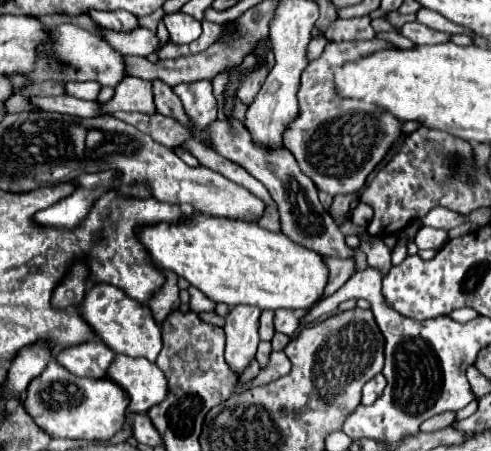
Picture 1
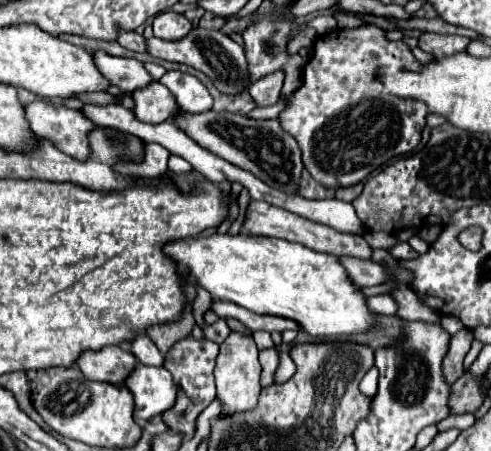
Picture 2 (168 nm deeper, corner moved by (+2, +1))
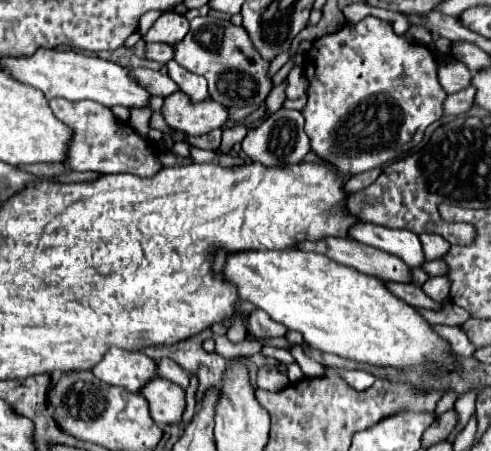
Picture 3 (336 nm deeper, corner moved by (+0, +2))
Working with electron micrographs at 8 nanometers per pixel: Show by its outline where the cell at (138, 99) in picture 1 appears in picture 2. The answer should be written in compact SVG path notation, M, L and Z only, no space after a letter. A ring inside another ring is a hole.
M158 81L150 83L144 89L134 91L132 97L136 101L134 115L140 121L164 123L164 121L174 119L180 113L180 107L178 107L176 99L172 99L172 93Z

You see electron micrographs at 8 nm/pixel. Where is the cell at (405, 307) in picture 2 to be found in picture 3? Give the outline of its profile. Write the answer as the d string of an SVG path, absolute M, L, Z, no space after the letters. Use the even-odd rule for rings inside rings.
M432 326L432 330L446 340L454 352L458 352L464 358L470 358L474 352L474 346L470 346L470 340L466 338L466 334L458 328L458 326Z

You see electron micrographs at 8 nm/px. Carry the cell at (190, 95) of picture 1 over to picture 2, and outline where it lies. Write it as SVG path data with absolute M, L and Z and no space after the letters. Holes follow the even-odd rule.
M168 71L160 79L160 83L166 85L174 93L182 111L204 113L212 109L212 95L202 85L202 81L196 79L194 75L184 73L184 71Z

